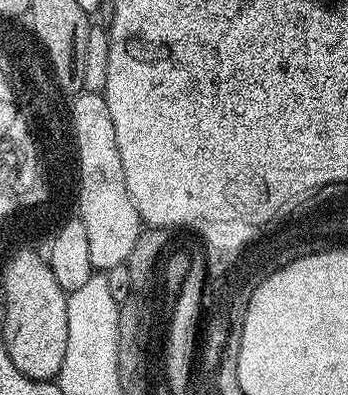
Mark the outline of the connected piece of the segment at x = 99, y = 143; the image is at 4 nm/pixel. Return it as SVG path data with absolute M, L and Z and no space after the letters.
M86 91L76 96L73 110L74 123L78 126L81 142L81 212L85 232L89 235L89 259L95 271L106 271L124 264L133 251L134 244L141 232L141 218L129 191L125 187L125 171L121 167L121 155L117 151L117 135L113 131L113 119L109 115L107 99L102 93Z

